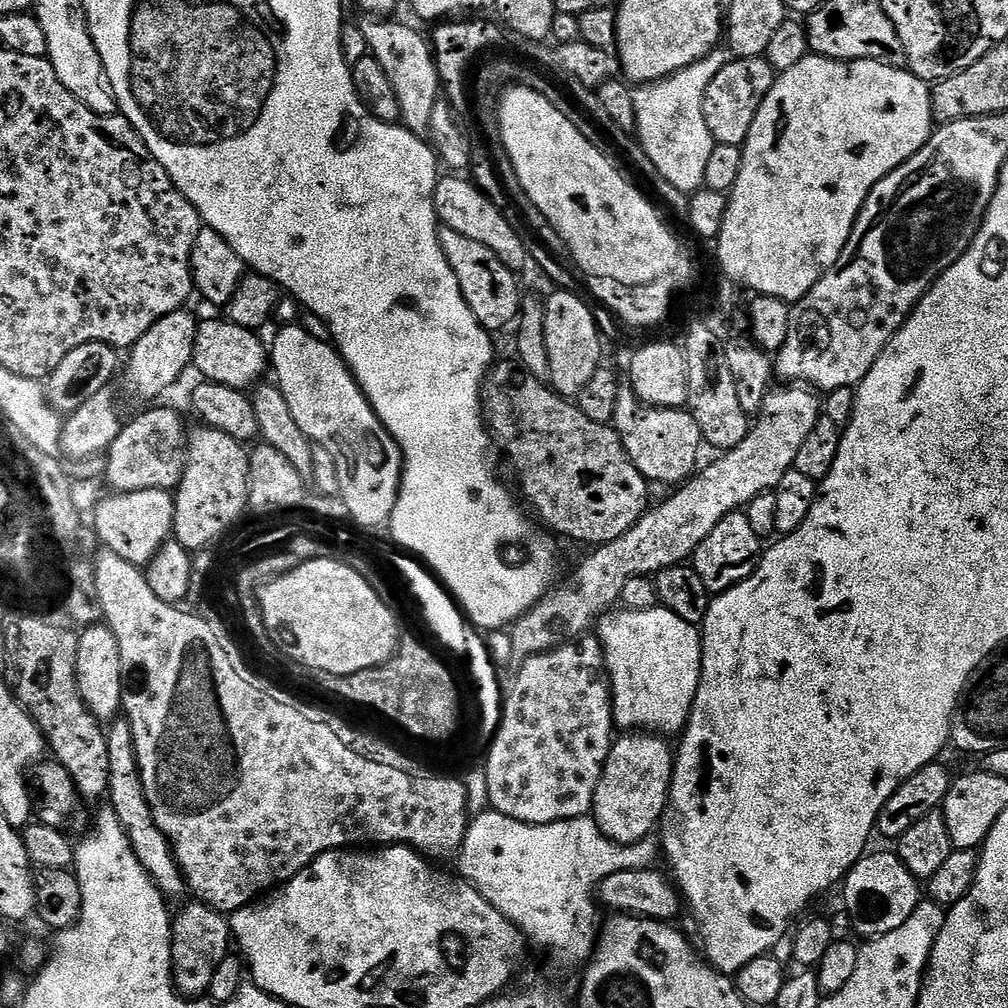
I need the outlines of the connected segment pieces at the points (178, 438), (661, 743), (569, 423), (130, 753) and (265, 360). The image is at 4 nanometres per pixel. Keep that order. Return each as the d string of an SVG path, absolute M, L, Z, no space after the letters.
M148 406L132 421L120 429L118 438L108 447L103 479L113 493L137 492L138 490L162 490L172 492L184 476L188 450L188 432L184 420L172 408Z
M632 730L615 741L604 763L602 778L596 787L591 815L602 834L616 844L633 844L642 838L653 835L668 806L668 791L672 789L673 749L668 749L667 739L644 730Z
M518 362L493 363L480 392L480 402L495 447L508 455L508 460L520 479L520 488L524 491L525 498L532 503L531 511L538 520L540 515L539 523L544 523L545 529L553 528L548 529L553 533L565 532L570 539L577 540L580 544L599 546L614 542L614 538L622 538L622 534L626 534L630 526L639 522L649 507L650 484L636 469L634 462L630 462L615 428L590 422L590 418L586 418L586 414L582 414L575 403L557 396L545 381L534 379Z
M113 719L106 735L110 750L110 778L106 796L107 799L112 799L109 800L110 806L118 814L118 822L128 833L128 841L132 844L134 854L140 865L151 876L153 884L165 894L176 892L179 888L183 889L185 887L184 878L180 875L180 868L176 864L175 856L172 855L172 845L157 830L148 803L144 798L140 781L140 767L136 765L136 751L132 745L132 731L127 719Z
M227 318L197 323L192 364L201 372L204 380L213 380L241 390L251 389L265 379L270 368L269 349L265 341L263 344L256 336L259 335L253 329L233 324Z

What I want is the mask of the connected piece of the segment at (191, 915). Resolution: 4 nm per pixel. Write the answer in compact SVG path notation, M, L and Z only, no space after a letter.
M191 902L180 913L175 913L170 924L172 933L172 978L176 981L176 990L185 998L200 998L207 993L210 981L214 979L214 970L217 962L225 955L224 947L230 944L230 924L221 913L215 912L199 902Z

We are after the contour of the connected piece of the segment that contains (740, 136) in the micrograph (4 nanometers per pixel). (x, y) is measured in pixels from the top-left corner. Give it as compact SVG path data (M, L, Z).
M742 56L729 59L714 74L714 82L706 86L704 113L706 126L710 126L710 134L717 144L741 146L750 134L750 126L754 126L754 118L758 114L758 106L770 94L778 73L770 66L764 56Z

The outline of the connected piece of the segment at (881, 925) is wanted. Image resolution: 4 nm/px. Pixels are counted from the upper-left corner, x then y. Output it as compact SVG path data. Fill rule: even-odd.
M895 851L872 852L860 857L842 881L844 904L842 910L850 918L853 933L860 938L875 938L898 930L910 914L922 903L922 884L900 861Z

